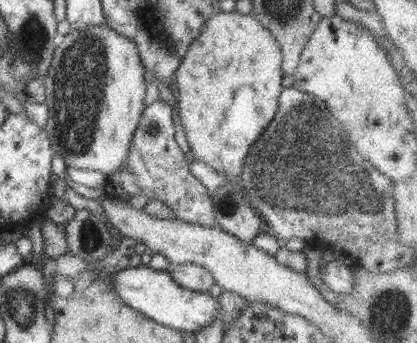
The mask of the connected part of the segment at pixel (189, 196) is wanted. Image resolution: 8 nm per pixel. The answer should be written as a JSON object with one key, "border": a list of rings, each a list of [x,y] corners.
{"border":[[[156,100],[144,110],[140,124],[132,136],[130,154],[126,164],[106,177],[109,188],[129,196],[153,196],[169,206],[176,218],[202,226],[216,226],[211,197],[204,186],[190,173],[185,154],[174,140],[174,123],[171,104]]]}

